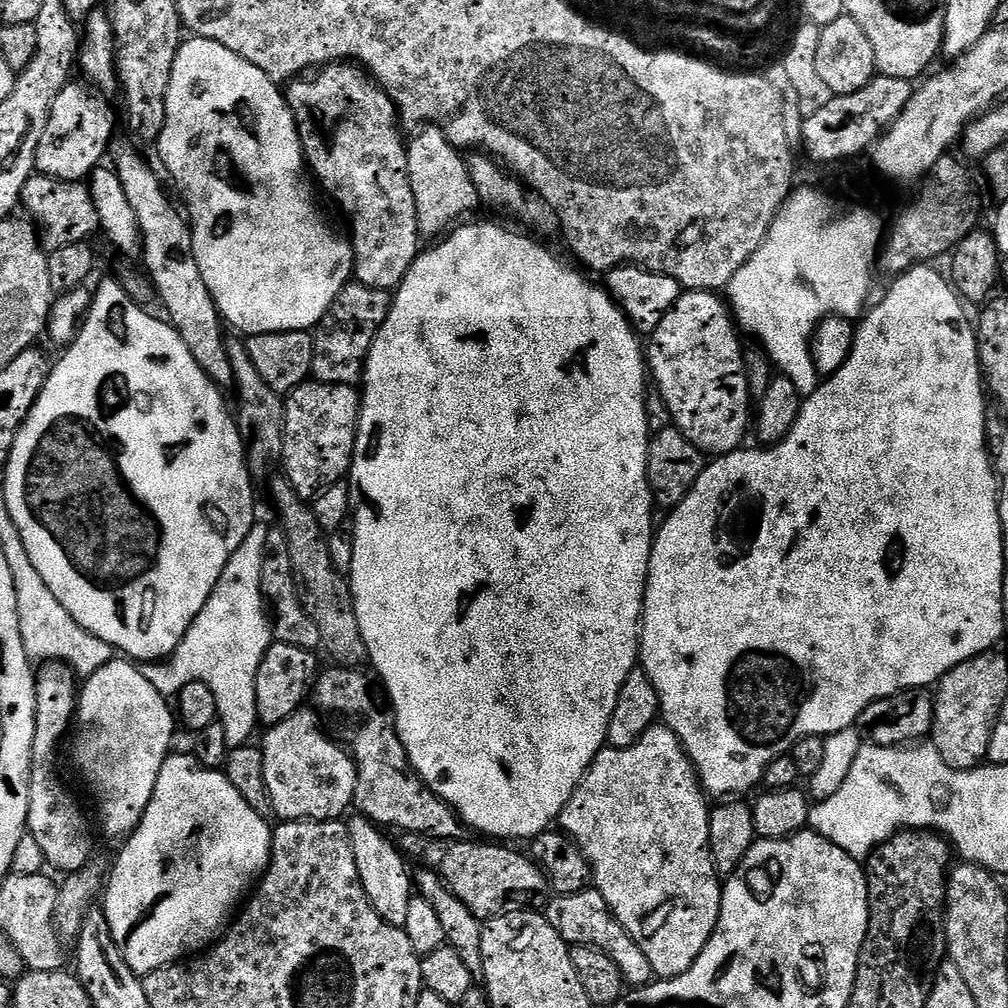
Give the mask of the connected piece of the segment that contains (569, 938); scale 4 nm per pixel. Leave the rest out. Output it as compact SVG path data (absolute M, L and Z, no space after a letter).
M589 886L583 892L569 896L553 895L547 901L546 915L550 926L554 926L554 930L558 930L558 934L570 946L586 944L590 948L597 948L599 952L605 952L618 966L618 970L622 970L625 985L643 986L652 983L654 973L646 954L642 954L638 942L626 934L622 922L618 922L606 898L602 898L595 887Z

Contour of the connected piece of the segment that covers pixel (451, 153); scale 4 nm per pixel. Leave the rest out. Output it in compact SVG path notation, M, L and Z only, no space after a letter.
M424 126L413 136L416 137L412 141L409 139L406 147L408 149L408 177L410 178L410 190L414 190L418 230L421 237L440 238L449 231L448 220L463 221L471 217L468 215L475 208L481 207L478 190L474 182L470 182L467 159L462 155L461 149L455 148L448 141L441 128Z

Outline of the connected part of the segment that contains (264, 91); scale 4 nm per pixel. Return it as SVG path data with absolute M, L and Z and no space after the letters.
M201 36L185 39L174 58L174 70L170 74L170 86L166 90L166 122L162 126L159 140L155 141L154 148L160 151L160 160L164 163L165 170L176 179L176 188L184 199L183 207L186 209L186 216L192 229L194 262L198 262L202 282L206 282L206 290L210 290L225 325L232 327L233 324L238 331L244 332L240 334L248 336L290 330L306 332L315 329L326 314L326 310L330 310L334 298L338 298L341 290L353 279L352 241L347 235L339 236L328 225L327 218L320 213L320 208L316 205L316 196L312 193L313 181L306 171L304 147L296 129L296 116L290 110L281 85L266 74L262 74L258 66L246 62L246 58L234 54L234 50L218 46L218 42L210 42Z

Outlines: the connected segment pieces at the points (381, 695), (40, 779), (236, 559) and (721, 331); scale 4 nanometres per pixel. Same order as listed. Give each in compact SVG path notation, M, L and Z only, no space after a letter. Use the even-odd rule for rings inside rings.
M328 666L323 672L324 669L315 677L310 700L317 704L315 707L323 727L343 745L356 764L355 811L377 826L388 830L397 828L400 834L427 836L434 840L465 839L466 825L456 815L455 808L436 796L434 790L430 790L430 786L426 786L426 782L422 782L422 778L412 769L410 758L396 733L396 713L393 712L387 695L378 687L377 681L371 675L368 677L360 668Z
M48 662L41 668L44 669L35 673L36 721L32 742L32 785L28 799L26 832L38 841L38 846L42 846L42 854L49 869L57 868L60 874L71 874L86 866L94 856L88 820L84 817L79 802L72 797L71 790L60 781L60 776L56 773L56 751L60 748L60 739L69 735L74 724L78 680L71 668L59 662Z
M267 523L253 524L242 546L226 562L222 578L218 578L218 586L214 586L206 606L202 606L172 655L167 660L145 663L142 668L150 686L165 698L175 697L182 686L190 686L195 680L210 686L218 702L216 714L226 730L229 749L249 743L253 739L252 731L258 728L254 682L266 650L274 643L262 598L262 562L268 530Z
M685 291L679 298L678 302L668 313L666 318L662 318L662 322L656 327L655 332L651 333L650 340L652 345L646 348L646 364L650 369L650 376L656 379L658 394L665 400L666 406L672 415L672 424L679 428L680 432L690 442L694 442L694 446L698 446L701 452L711 454L713 457L724 456L728 452L735 452L745 443L744 435L750 432L750 408L748 412L748 376L744 366L744 348L740 344L741 333L738 331L737 325L734 323L733 313L730 311L729 305L723 299L719 300L716 292L694 292Z

